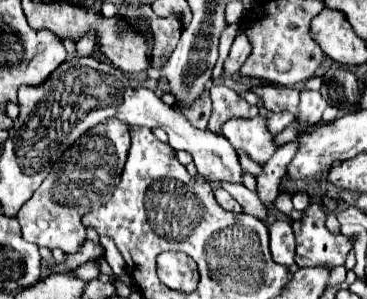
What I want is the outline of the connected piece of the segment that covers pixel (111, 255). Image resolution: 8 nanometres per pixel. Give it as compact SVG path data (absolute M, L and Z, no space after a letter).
M100 237L100 243L102 243L102 247L106 249L106 253L104 253L104 259L106 259L106 261L108 261L108 265L112 267L114 275L120 275L120 273L124 273L124 269L126 269L126 263L124 263L124 259L122 259L122 255L120 255L118 247L114 245L114 241L110 241L110 237Z

